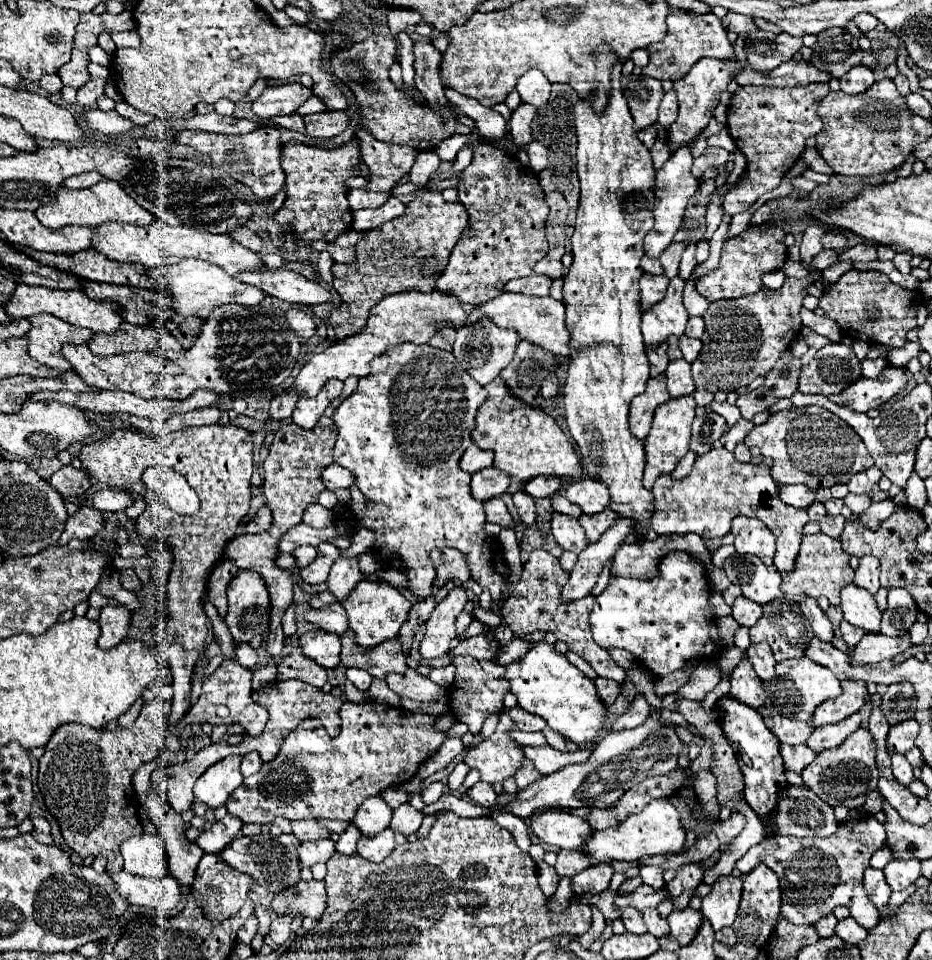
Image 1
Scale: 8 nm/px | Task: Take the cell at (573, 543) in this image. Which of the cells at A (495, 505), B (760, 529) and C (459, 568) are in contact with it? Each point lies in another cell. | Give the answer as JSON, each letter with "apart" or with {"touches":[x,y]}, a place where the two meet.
{"A":"apart","B":"apart","C":"apart"}

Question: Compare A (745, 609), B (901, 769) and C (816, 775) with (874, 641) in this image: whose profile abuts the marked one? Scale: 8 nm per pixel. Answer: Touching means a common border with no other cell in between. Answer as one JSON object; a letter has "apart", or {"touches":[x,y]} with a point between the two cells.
{"A":"apart","B":"apart","C":"apart"}

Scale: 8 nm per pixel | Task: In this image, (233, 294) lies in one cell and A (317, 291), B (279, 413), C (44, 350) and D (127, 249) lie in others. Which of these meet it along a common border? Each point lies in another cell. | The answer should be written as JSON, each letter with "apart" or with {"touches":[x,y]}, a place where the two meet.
{"A":{"touches":[252,285]},"B":"apart","C":"apart","D":{"touches":[199,259]}}

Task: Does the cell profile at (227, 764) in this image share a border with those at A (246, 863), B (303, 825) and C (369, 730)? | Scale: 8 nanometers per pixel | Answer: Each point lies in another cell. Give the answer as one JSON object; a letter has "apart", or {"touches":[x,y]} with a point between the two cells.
{"A":"apart","B":"apart","C":{"touches":[232,791]}}

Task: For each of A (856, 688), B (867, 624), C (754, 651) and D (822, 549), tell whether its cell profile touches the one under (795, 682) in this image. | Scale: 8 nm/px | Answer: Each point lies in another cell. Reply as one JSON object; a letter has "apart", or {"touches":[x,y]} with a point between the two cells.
{"A":{"touches":[827,700]},"B":"apart","C":{"touches":[774,674]},"D":"apart"}

